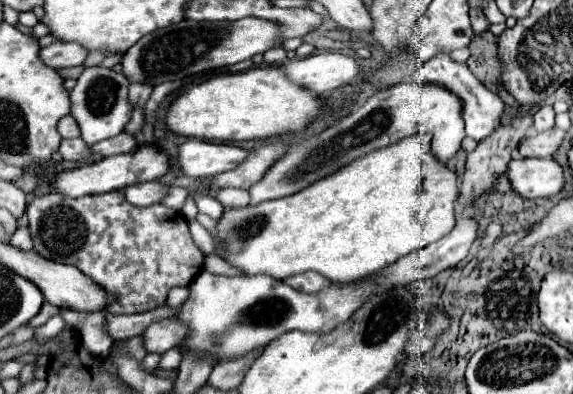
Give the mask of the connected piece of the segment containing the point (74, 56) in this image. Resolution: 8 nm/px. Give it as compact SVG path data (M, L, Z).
M54 42L40 50L40 58L46 66L58 70L58 68L72 68L84 64L88 52L82 50L76 42Z

